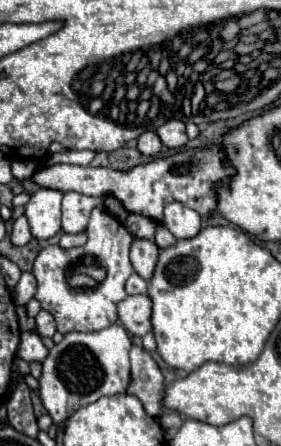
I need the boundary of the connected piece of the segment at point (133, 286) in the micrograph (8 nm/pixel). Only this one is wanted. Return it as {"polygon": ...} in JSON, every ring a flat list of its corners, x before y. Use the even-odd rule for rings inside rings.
{"polygon":[[132,273,126,281,126,293,128,295,138,295,138,293,146,293,146,281,138,275,138,273]]}

